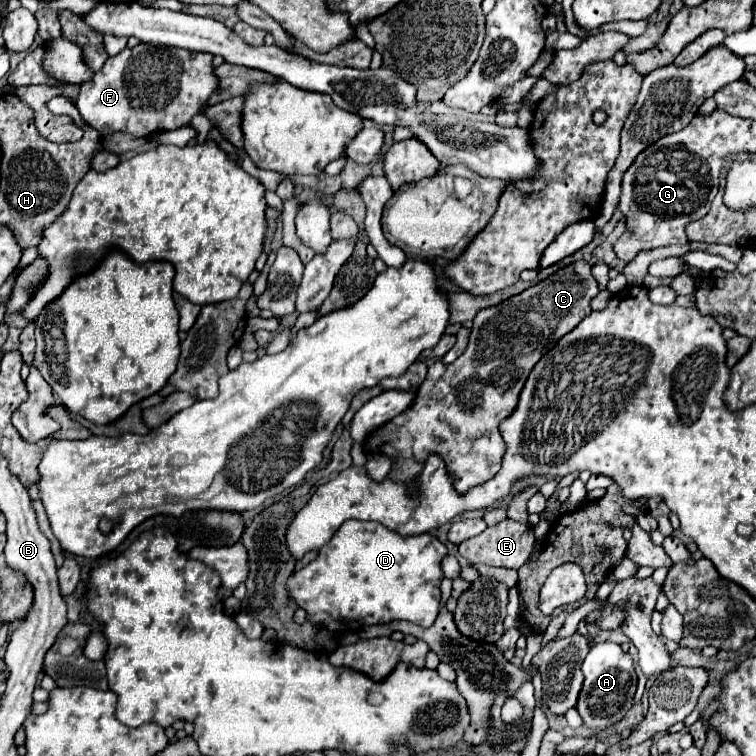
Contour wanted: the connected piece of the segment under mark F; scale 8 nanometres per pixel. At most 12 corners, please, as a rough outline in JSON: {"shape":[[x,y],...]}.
{"shape":[[139,43],[81,85],[107,137],[189,125],[213,55]]}

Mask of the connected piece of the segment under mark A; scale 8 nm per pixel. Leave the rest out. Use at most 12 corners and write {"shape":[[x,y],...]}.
{"shape":[[593,643],[577,711],[585,727],[617,725],[631,709],[631,655]]}

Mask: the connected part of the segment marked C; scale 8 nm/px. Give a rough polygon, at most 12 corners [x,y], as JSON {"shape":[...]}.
{"shape":[[585,261],[481,309],[365,453],[411,487],[493,479],[531,369],[591,313]]}

